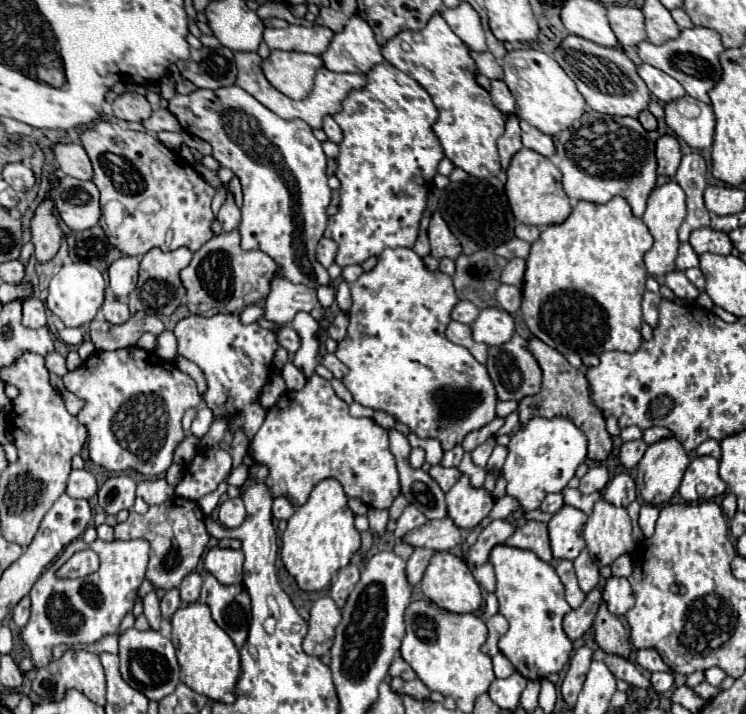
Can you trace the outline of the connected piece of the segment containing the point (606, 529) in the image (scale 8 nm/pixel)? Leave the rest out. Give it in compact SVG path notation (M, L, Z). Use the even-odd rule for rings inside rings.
M599 500L583 530L591 558L599 566L609 566L621 554L631 552L635 548L631 530L633 524L625 508Z

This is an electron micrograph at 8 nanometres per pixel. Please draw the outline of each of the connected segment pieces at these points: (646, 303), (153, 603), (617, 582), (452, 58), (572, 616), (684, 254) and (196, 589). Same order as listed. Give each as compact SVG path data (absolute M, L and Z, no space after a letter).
M645 292L645 296L643 296L643 320L651 328L657 326L657 308L659 308L659 302L661 302L661 296L659 294Z
M149 592L143 598L143 614L147 616L151 628L159 630L159 626L161 626L161 612L159 612L159 598L157 598L155 592Z
M611 576L603 588L603 600L611 608L611 614L625 616L625 612L629 608L633 608L633 604L635 604L635 596L633 596L629 580Z
M437 12L425 28L393 36L383 46L383 58L401 72L409 74L431 96L439 110L433 132L441 142L445 158L449 158L455 168L463 168L471 176L497 176L501 172L497 140L505 130L505 118L493 106L489 92L477 84L475 60L463 40L459 40L459 36L447 26L445 18Z
M595 588L595 590L591 590L591 592L587 594L585 602L583 602L579 608L571 610L571 612L565 616L565 620L563 620L563 630L565 630L565 634L567 634L569 640L581 638L581 636L591 628L591 624L593 624L593 620L595 620L595 614L597 614L597 610L599 610L599 604L601 604L601 592Z
M683 242L679 248L679 256L677 256L677 268L679 270L687 270L691 266L699 266L699 256L697 252L691 248L689 242Z
M191 572L189 576L185 576L181 586L179 586L179 592L181 592L181 600L185 604L197 602L199 594L201 594L201 574L199 572Z

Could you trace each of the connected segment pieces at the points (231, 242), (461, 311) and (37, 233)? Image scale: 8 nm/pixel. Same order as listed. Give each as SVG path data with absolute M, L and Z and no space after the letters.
M239 230L213 236L195 254L191 264L183 270L183 284L187 288L187 306L193 314L215 316L225 312L239 314L245 306L259 304L271 292L271 282L279 276L281 268L261 250L243 250Z
M461 300L451 312L451 318L457 322L463 322L463 324L471 324L477 316L479 316L479 308L467 300Z
M45 198L31 218L31 242L35 244L35 258L39 262L49 262L63 240L63 230L53 206L53 200Z

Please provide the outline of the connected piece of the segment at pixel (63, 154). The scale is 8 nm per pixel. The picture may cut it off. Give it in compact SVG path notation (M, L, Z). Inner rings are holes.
M55 144L53 152L55 152L55 158L59 162L61 172L65 172L67 176L73 176L79 180L93 178L91 160L81 144Z

